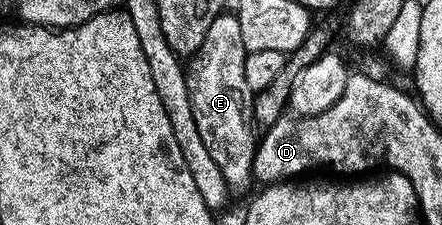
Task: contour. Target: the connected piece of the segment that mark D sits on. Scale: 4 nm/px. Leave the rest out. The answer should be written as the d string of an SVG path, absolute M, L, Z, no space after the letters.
M365 73L355 74L348 81L348 89L344 89L344 97L324 113L278 120L261 136L258 156L254 159L254 179L266 183L262 185L277 185L301 180L309 176L306 175L309 171L320 171L324 166L334 167L340 177L365 176L370 131L388 127L382 121L382 82Z

